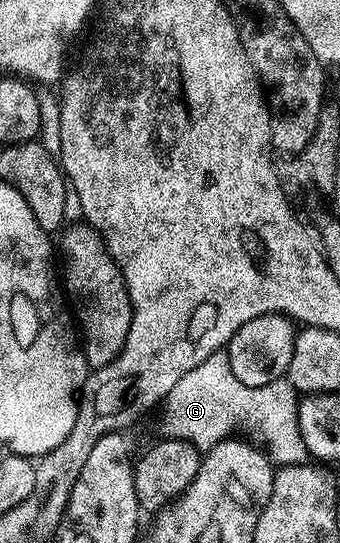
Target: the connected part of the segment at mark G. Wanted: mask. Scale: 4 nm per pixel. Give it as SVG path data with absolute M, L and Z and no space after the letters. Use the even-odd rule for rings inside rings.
M227 352L212 353L210 359L198 363L194 371L182 375L168 392L168 430L174 437L181 437L201 451L215 447L220 441L233 436L239 425L253 429L266 446L277 466L299 465L309 460L310 454L300 434L298 423L298 394L283 380L271 385L250 387L234 375Z

